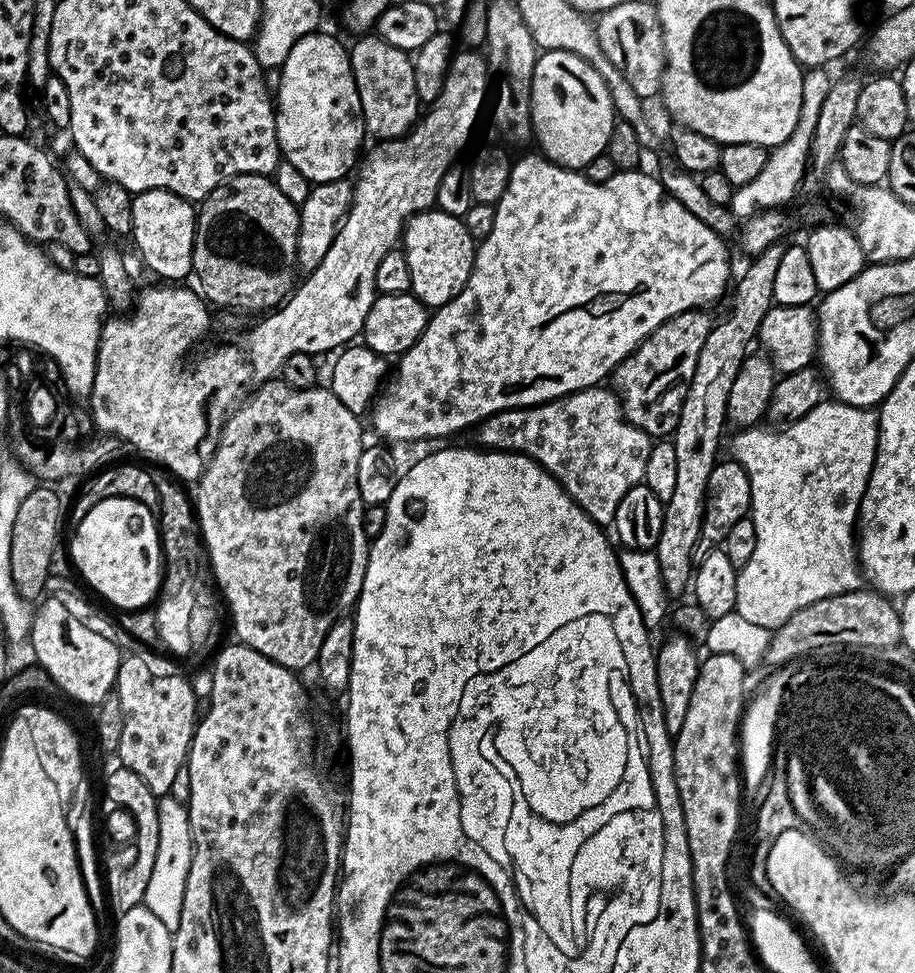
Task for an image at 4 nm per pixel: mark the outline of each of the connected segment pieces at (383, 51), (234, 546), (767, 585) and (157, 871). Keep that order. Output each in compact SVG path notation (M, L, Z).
M364 34L357 40L360 41L351 45L348 57L352 63L365 133L369 137L377 136L375 139L380 142L397 140L405 136L422 115L418 90L414 86L416 65L413 57L375 34Z
M282 378L267 380L261 388L256 389L251 396L247 397L229 415L228 421L224 423L224 428L220 431L220 445L216 447L216 452L212 455L212 461L204 468L198 483L195 485L196 496L194 492L194 507L196 509L196 518L200 521L200 534L204 538L204 546L208 553L208 562L210 565L210 576L214 581L215 587L218 589L219 595L222 597L223 603L226 605L226 612L232 615L232 624L236 627L235 639L239 643L246 644L248 647L258 650L258 654L262 654L266 658L270 658L276 664L280 664L283 668L293 670L301 670L300 668L311 669L318 658L318 650L322 650L322 641L326 639L326 634L330 634L330 626L334 626L334 622L345 619L353 611L356 600L360 596L362 590L362 578L366 574L366 566L368 565L368 550L370 541L368 535L364 532L364 510L366 505L362 502L362 498L358 494L358 458L362 458L366 441L364 441L364 428L361 417L355 416L350 410L346 410L346 406L342 406L342 402L338 402L338 398L332 393L331 387L317 386L307 388L306 390L298 390L294 386L290 386Z
M825 402L814 406L806 418L798 418L798 422L779 430L755 426L737 431L735 435L730 456L744 467L748 475L752 499L750 519L758 534L754 555L736 574L738 594L735 612L757 626L775 630L781 628L802 606L822 602L822 598L855 592L861 587L862 573L858 559L860 503L866 494L880 446L880 417L871 408Z
M175 795L159 797L158 810L158 854L154 858L154 874L150 874L150 883L146 886L143 907L154 914L175 934L182 918L182 898L186 898L186 878L190 874L192 861L192 831L188 809L183 799L175 800Z

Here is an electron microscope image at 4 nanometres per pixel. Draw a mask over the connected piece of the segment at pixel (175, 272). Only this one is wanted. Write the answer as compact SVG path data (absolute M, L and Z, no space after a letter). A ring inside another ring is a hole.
M146 190L135 193L132 197L132 213L134 226L132 227L131 243L136 243L144 264L156 276L161 276L164 282L184 282L193 275L192 255L194 254L194 234L196 233L196 213L193 201L183 200L178 194L166 190Z

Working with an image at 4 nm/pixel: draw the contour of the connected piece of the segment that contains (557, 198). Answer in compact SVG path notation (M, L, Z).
M535 154L536 156L524 156L521 160L517 159L510 170L510 182L506 186L506 194L502 194L502 198L494 206L496 213L494 214L494 227L491 228L490 234L484 240L479 241L476 257L474 258L474 266L470 278L466 282L466 286L456 295L450 302L446 302L441 308L435 309L429 315L428 325L422 334L422 338L418 338L418 342L414 342L414 346L410 346L410 350L406 350L403 356L399 357L397 366L394 368L394 375L388 383L383 385L382 391L377 395L371 409L370 417L372 416L372 428L384 440L393 440L396 444L412 444L415 440L436 440L439 436L452 436L455 432L460 432L463 428L479 426L485 420L489 420L494 414L498 414L502 410L510 410L511 408L532 408L535 404L544 404L548 400L557 400L560 396L568 396L571 392L581 392L583 388L595 388L601 382L607 381L615 372L616 367L627 358L635 348L652 333L658 326L662 326L662 322L666 322L670 318L674 318L678 314L688 312L692 308L701 310L707 309L708 304L712 304L715 300L723 301L726 293L730 288L730 281L733 279L734 271L728 265L728 248L725 237L714 234L714 230L710 230L710 226L706 226L706 222L702 222L698 218L694 218L694 214L690 214L690 210L686 210L686 206L682 206L682 202L678 202L678 198L671 196L663 184L655 175L647 176L644 170L633 170L631 172L622 172L617 170L615 174L608 179L605 184L598 182L590 182L590 178L585 176L583 171L574 168L564 168L561 164L556 164L549 160L543 154Z

